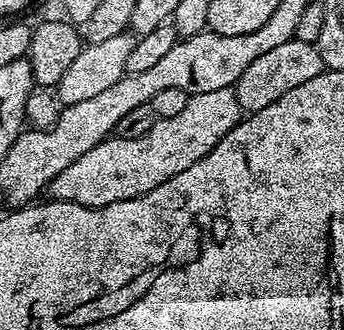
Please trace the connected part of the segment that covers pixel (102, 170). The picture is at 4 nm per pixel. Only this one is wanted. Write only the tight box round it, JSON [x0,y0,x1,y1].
[48,88,244,206]

